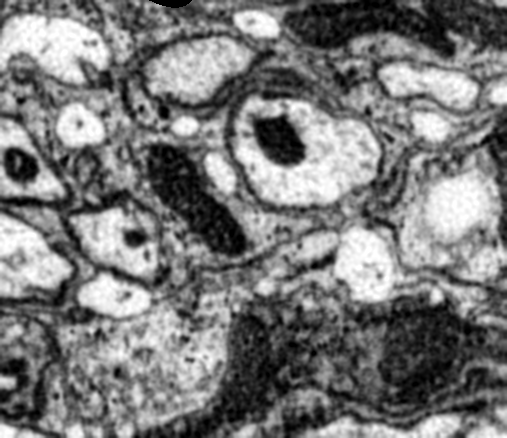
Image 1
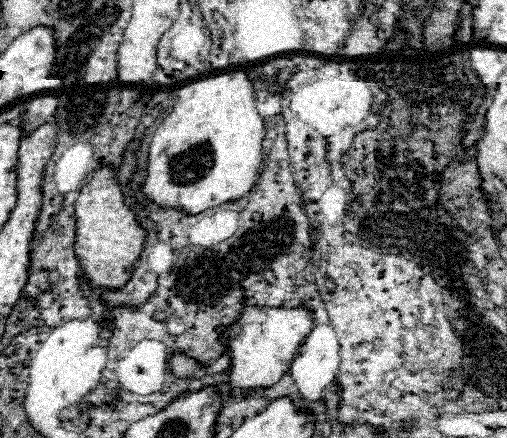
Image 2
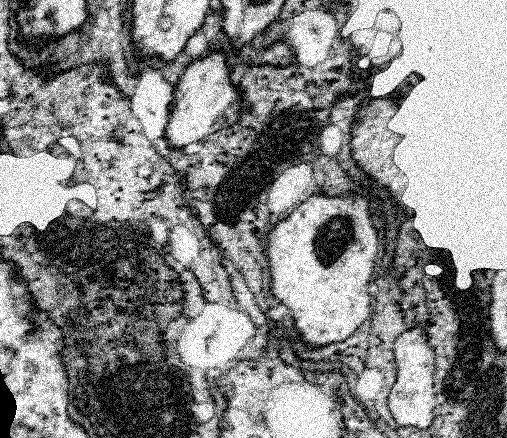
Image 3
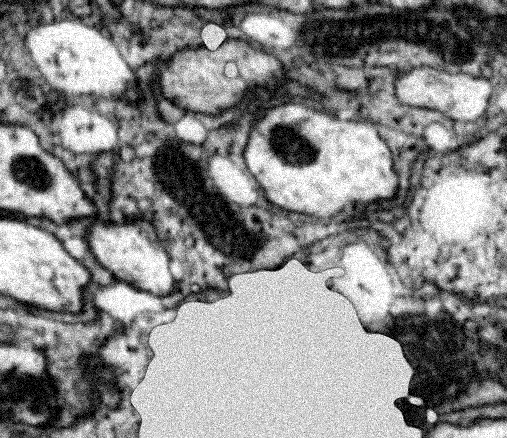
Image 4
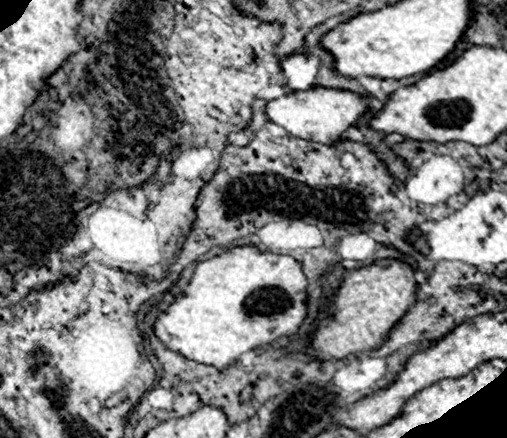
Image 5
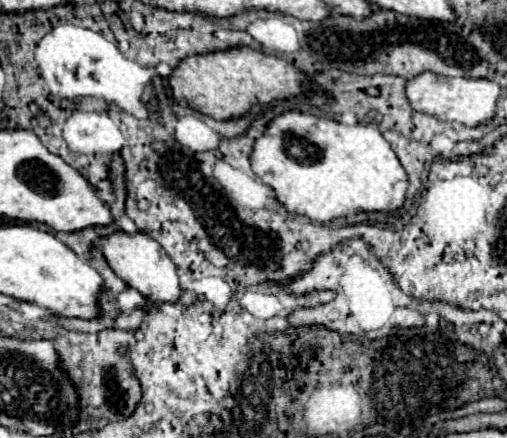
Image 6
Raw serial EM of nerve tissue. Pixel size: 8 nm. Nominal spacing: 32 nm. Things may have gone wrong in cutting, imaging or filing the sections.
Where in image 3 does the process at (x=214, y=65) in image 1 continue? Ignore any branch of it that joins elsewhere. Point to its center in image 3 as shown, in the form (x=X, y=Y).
(x=385, y=148)

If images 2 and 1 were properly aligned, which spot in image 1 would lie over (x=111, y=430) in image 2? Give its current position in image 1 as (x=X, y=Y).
(x=16, y=106)

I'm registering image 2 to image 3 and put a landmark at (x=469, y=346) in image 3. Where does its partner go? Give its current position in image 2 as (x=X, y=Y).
(x=86, y=41)

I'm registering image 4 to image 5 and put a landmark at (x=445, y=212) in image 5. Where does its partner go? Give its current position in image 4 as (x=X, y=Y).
(x=102, y=102)

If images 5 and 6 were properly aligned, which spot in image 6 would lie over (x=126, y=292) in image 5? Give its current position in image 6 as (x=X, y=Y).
(x=398, y=244)

